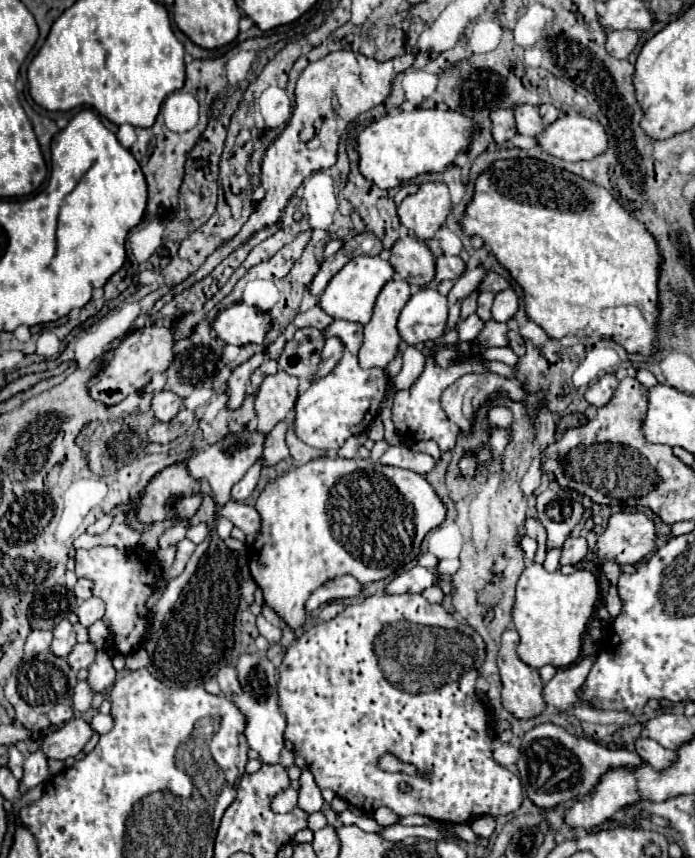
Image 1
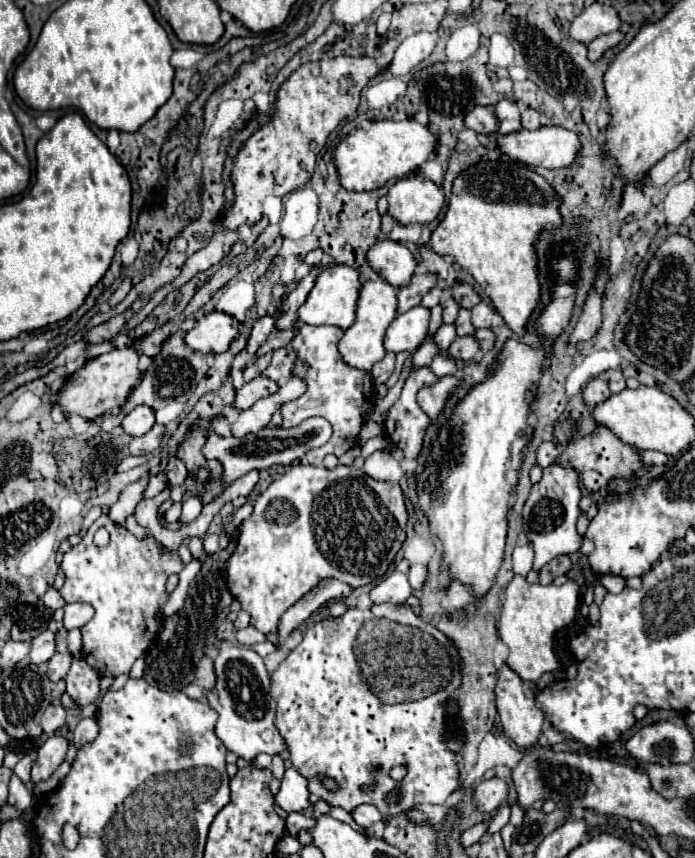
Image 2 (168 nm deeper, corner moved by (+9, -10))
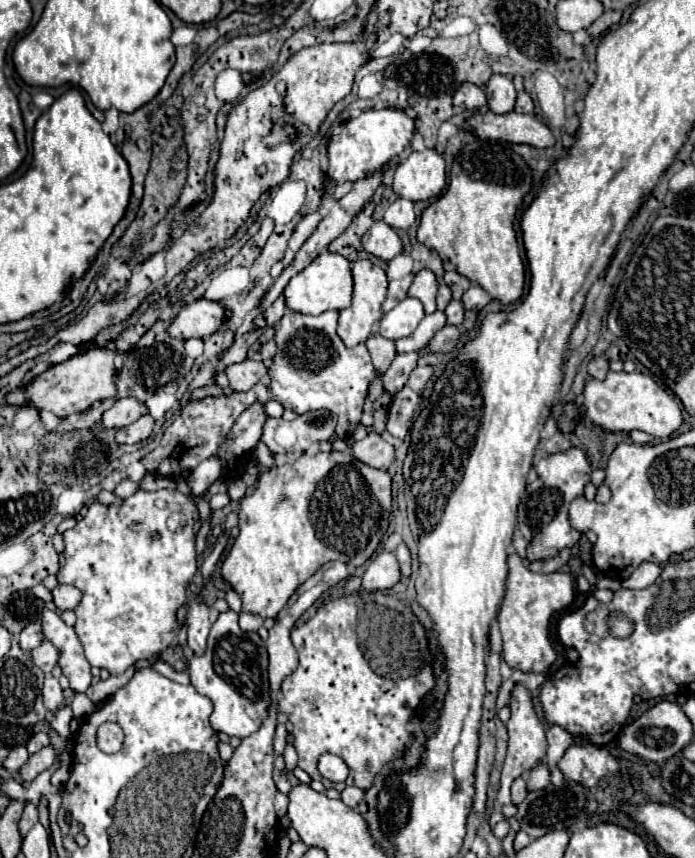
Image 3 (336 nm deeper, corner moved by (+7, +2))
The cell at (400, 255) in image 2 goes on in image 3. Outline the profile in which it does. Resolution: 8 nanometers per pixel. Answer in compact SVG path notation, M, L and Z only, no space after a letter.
M375 221L369 231L361 237L361 243L365 247L367 253L389 261L395 255L399 255L403 251L403 243L399 239L399 235L385 223L385 221Z

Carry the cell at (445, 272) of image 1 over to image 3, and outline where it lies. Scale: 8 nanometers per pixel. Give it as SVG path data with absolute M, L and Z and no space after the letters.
M407 275L397 281L389 281L389 291L387 291L387 299L383 303L383 311L391 311L399 301L403 301L407 297L407 289L409 289L411 281L413 281L413 275Z

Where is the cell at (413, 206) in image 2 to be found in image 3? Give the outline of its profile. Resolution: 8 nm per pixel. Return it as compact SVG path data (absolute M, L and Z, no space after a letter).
M435 149L413 151L393 175L393 191L409 201L431 201L445 187L445 159Z

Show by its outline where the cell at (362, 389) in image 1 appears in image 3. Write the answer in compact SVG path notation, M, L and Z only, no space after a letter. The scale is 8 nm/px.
M287 309L275 331L275 343L277 343L277 353L269 365L269 377L271 377L269 389L271 389L273 397L285 409L295 411L297 415L303 413L303 405L321 405L323 409L333 411L339 417L339 423L337 423L337 431L333 435L333 439L329 439L329 441L347 439L359 425L367 389L377 377L377 371L371 363L367 347L363 343L359 343L355 347L343 345L343 341L337 335L337 311L325 311L321 315L303 315L303 313L295 313L295 311Z

